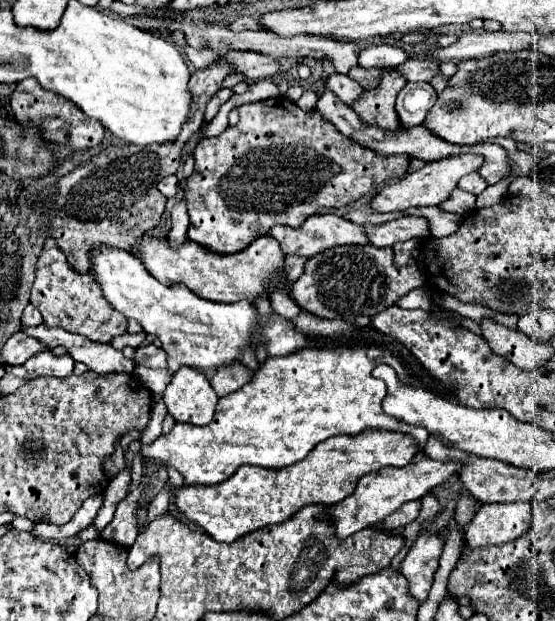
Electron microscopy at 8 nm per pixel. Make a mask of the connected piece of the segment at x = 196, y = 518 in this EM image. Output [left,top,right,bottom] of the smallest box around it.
[175,430,417,542]

